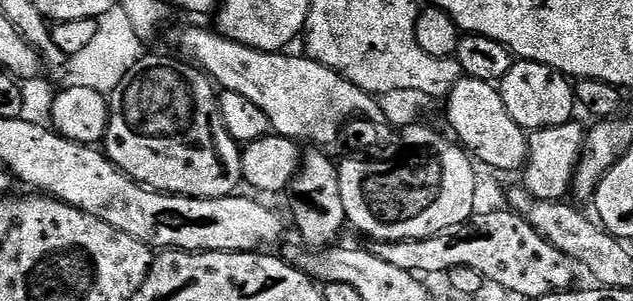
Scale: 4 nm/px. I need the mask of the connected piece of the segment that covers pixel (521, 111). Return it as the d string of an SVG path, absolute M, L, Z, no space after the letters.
M512 61L509 72L498 83L497 89L505 104L505 112L509 112L509 116L513 116L515 123L523 127L524 131L560 126L576 117L577 103L572 83L566 74L545 64Z

